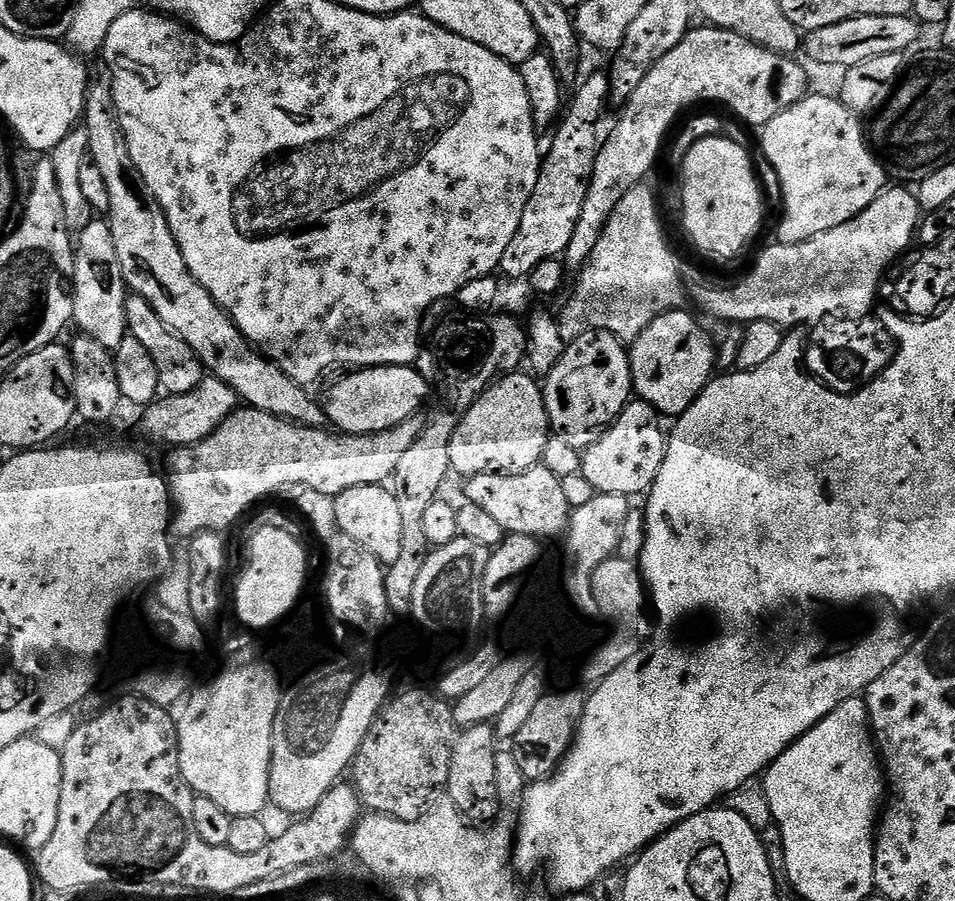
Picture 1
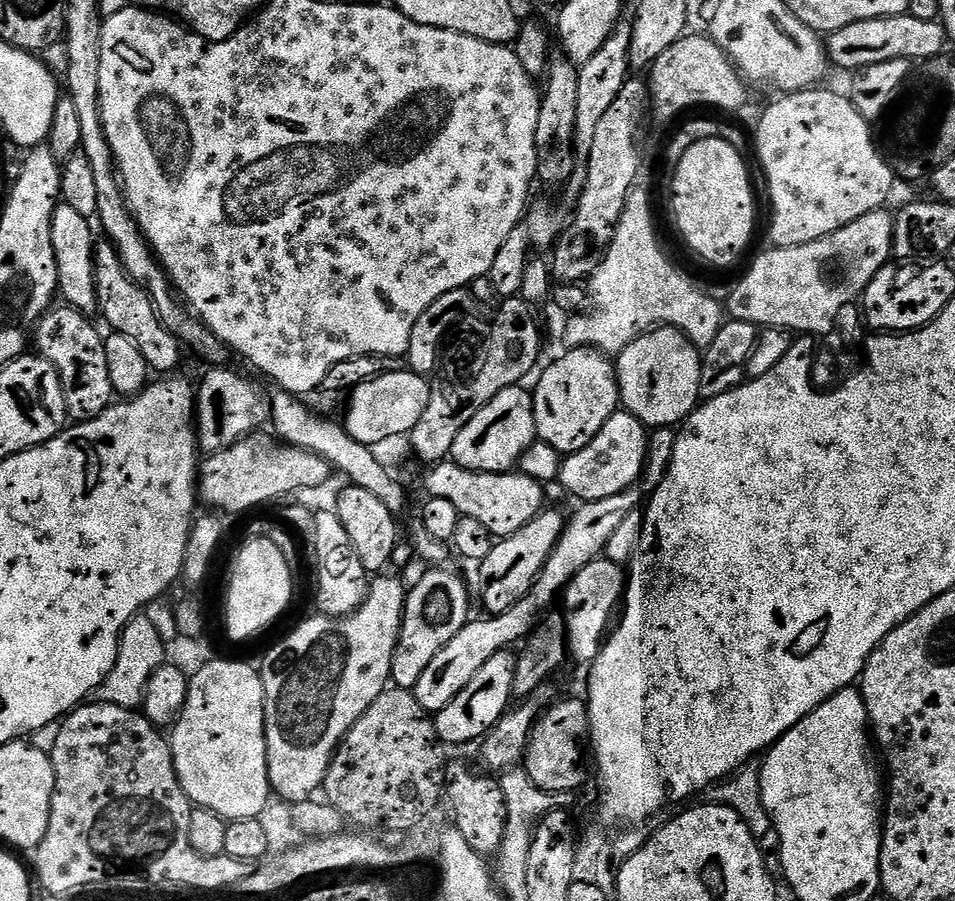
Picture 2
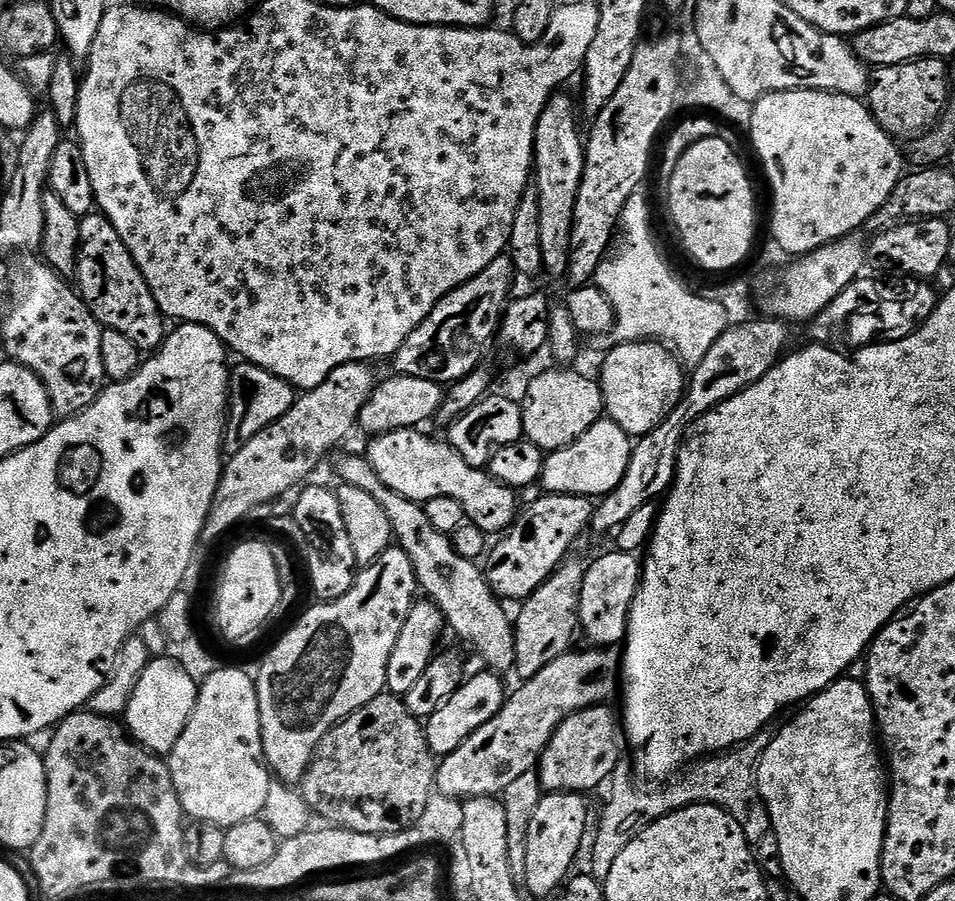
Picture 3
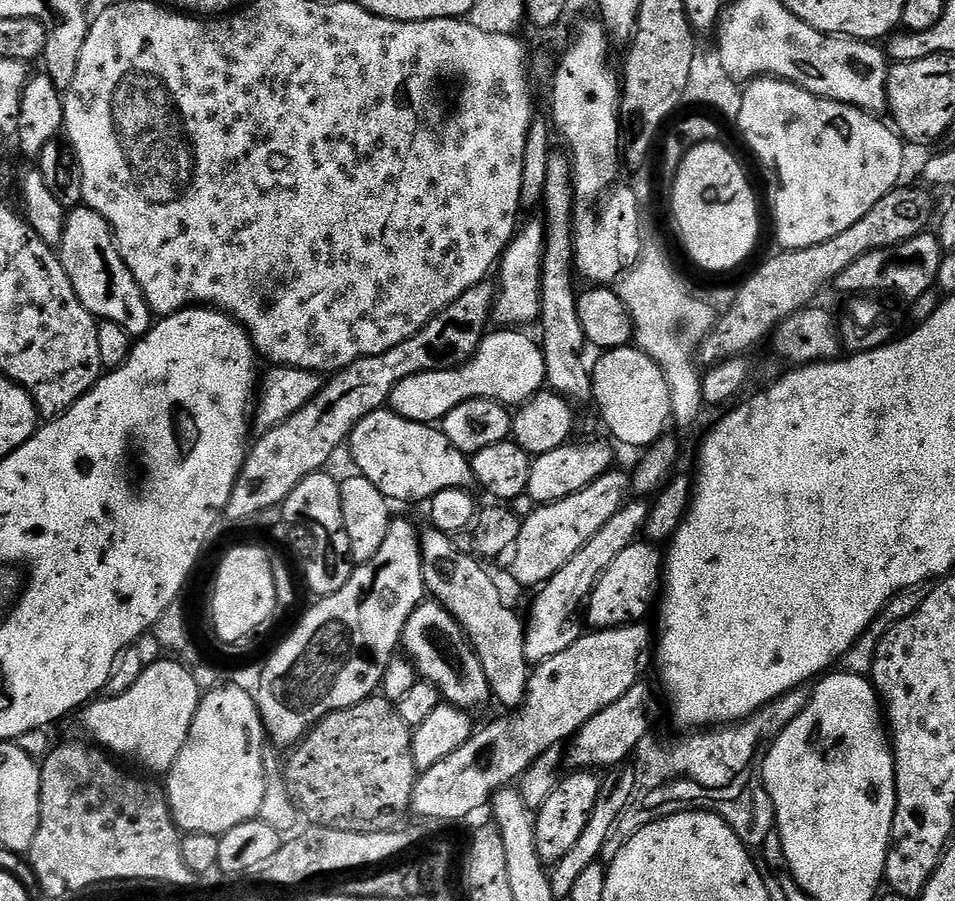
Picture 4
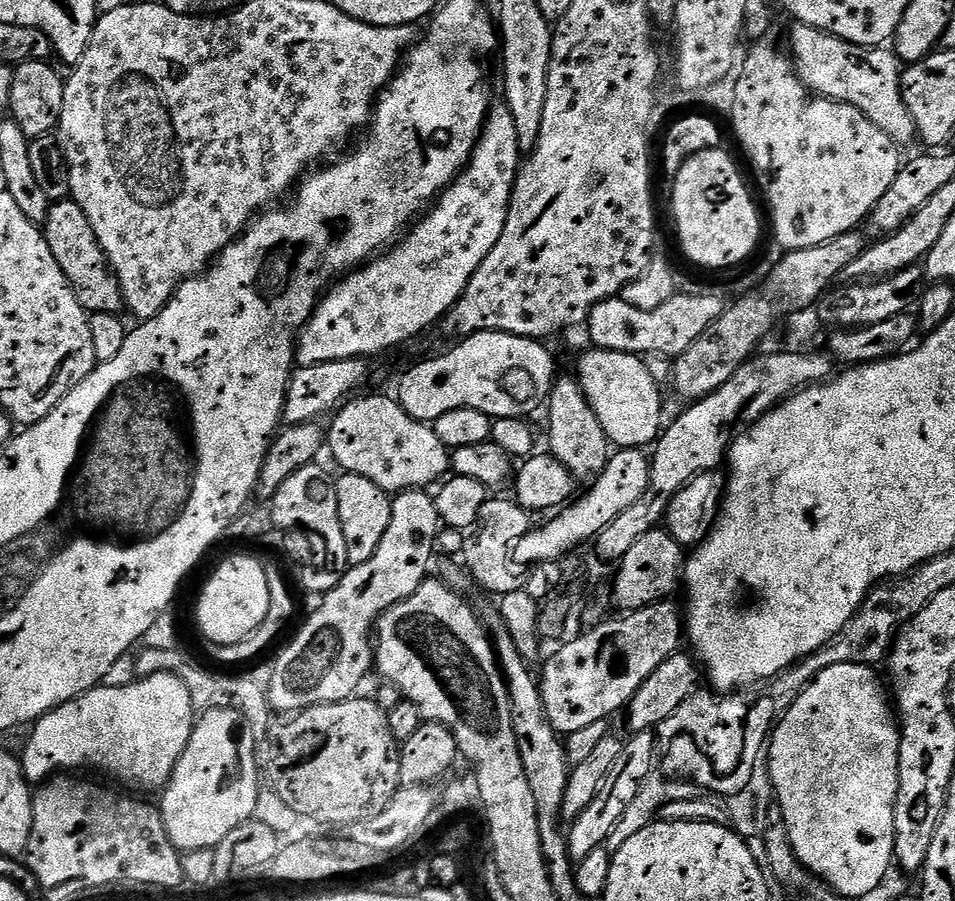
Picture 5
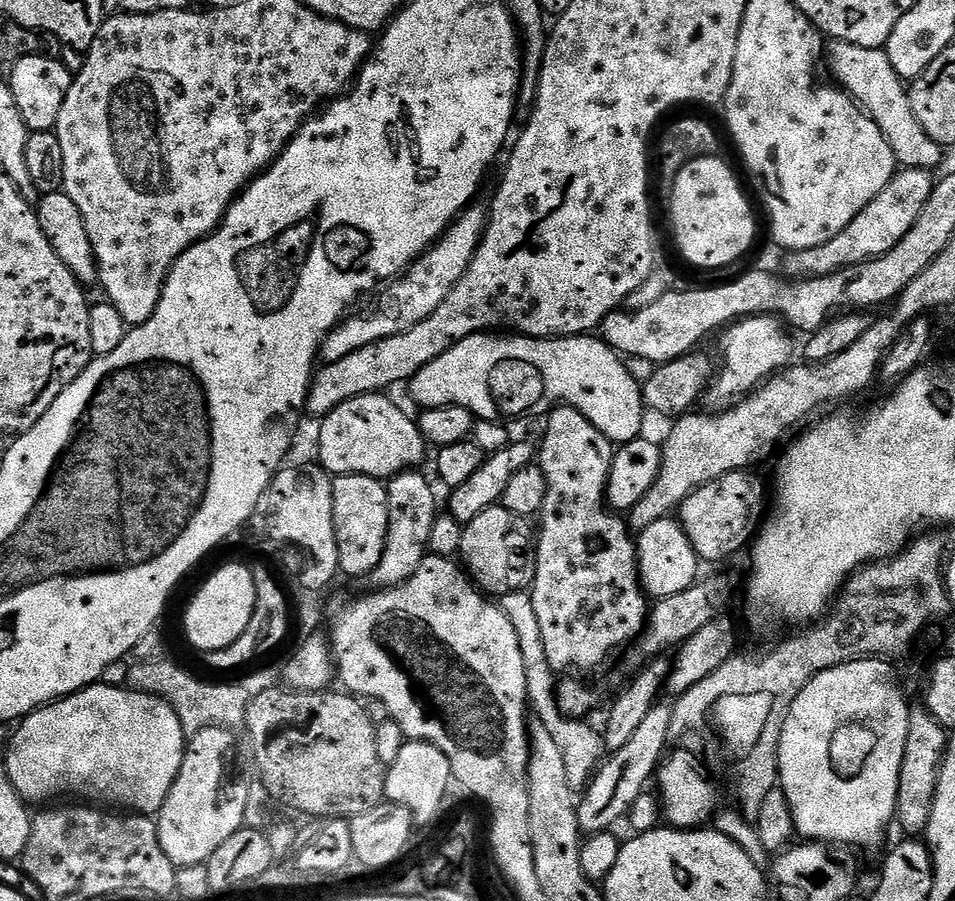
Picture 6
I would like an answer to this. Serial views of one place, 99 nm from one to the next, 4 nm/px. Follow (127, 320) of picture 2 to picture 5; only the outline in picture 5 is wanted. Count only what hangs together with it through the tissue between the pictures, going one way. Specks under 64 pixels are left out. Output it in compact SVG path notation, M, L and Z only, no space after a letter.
M70 198L55 201L48 217L44 219L42 231L54 258L58 258L58 266L62 266L62 274L66 274L78 302L89 314L119 313L125 307L122 286L118 282L116 271L110 266L94 234L94 226L90 226L90 218L86 218L82 206L78 206Z

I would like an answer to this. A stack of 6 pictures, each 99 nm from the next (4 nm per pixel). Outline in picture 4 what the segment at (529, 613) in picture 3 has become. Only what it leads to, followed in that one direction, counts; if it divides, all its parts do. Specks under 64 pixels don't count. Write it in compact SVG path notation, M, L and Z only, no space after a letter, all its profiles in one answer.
M643 499L627 501L618 514L606 522L606 526L598 530L582 546L574 557L566 562L562 569L551 576L537 592L539 592L530 608L529 616L526 616L524 645L526 646L526 658L531 665L560 654L567 647L572 646L582 634L582 627L578 624L578 614L592 592L596 579L604 572L606 566L614 560L626 548L635 543L643 527L649 512L649 503Z

